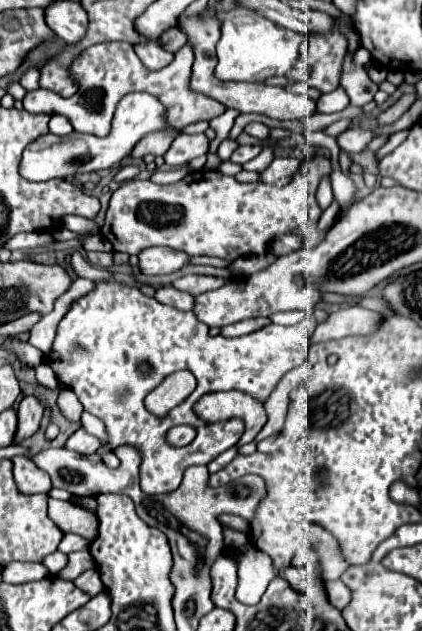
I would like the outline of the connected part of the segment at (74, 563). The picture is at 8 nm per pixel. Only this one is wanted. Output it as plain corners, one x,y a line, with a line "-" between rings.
80,550
80,552
72,552
68,556
68,566
64,570
60,570
58,576
74,580
78,574
82,574
84,570
90,570
90,568
94,568
94,560
90,558
90,552
88,550

